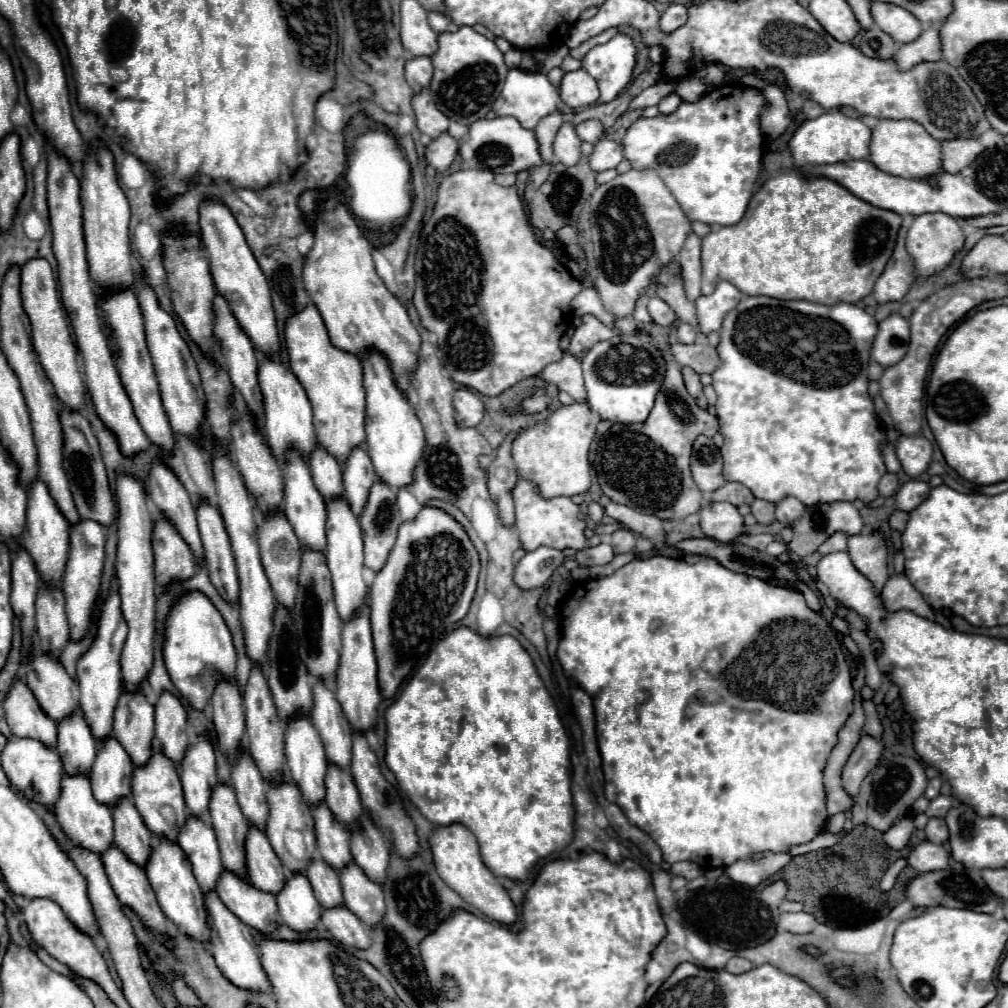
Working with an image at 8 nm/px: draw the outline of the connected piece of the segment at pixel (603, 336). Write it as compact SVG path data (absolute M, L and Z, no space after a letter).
M582 316L582 326L578 326L578 328L574 330L568 350L572 352L572 356L576 356L578 360L582 360L584 354L586 354L596 342L610 340L610 338L614 338L616 334L618 334L618 332L616 332L614 328L604 326L598 318L594 318L594 316Z

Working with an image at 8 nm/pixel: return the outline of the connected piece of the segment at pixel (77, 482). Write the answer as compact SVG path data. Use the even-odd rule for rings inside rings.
M68 408L62 410L62 430L64 430L64 466L66 466L66 474L70 478L70 488L72 488L72 496L78 508L78 514L82 520L94 520L102 526L110 526L116 518L116 504L114 504L114 496L108 484L108 476L106 476L106 468L104 462L100 458L100 450L98 450L98 440L90 430L90 422L84 418L82 412L72 412Z

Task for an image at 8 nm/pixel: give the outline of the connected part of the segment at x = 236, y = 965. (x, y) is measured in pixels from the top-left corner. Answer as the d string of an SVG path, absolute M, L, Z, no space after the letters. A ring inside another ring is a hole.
M216 892L206 894L206 908L208 908L208 926L210 926L210 940L212 940L210 952L216 960L218 970L238 988L244 988L250 992L270 992L272 986L262 968L252 930L246 924L242 924L230 910L226 910L226 906L222 904Z

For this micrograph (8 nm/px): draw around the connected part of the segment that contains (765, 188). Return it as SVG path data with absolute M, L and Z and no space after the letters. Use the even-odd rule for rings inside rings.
M784 170L776 176L772 176L770 180L766 180L762 184L762 188L750 198L748 210L746 210L744 218L738 224L734 224L734 226L714 226L710 230L710 234L702 238L702 294L712 294L714 286L718 282L728 280L740 292L744 292L748 296L770 296L770 298L778 298L778 300L808 300L808 302L818 302L818 304L828 304L828 306L832 306L836 302L856 304L872 292L874 282L878 280L886 262L892 256L894 242L896 242L900 226L902 226L902 218L898 214L894 214L890 210L870 206L868 202L862 202L860 198L854 198L854 194L850 194L846 188L838 186L836 182L830 182L828 178L806 178L800 170Z

